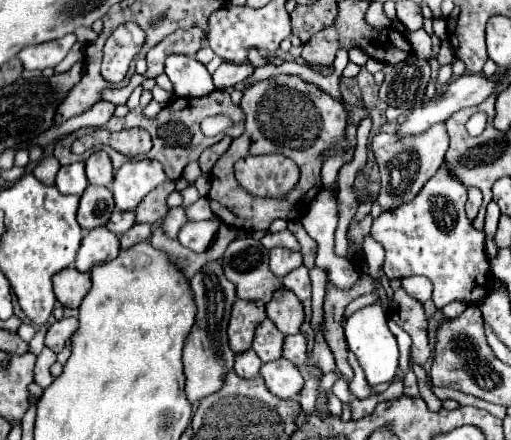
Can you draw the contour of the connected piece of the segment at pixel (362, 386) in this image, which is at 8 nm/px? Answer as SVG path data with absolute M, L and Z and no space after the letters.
M348 350L348 362L354 370L354 377L349 384L349 388L353 394L358 394L359 399L365 399L372 395L371 387L368 385L364 371L360 367L355 355Z

